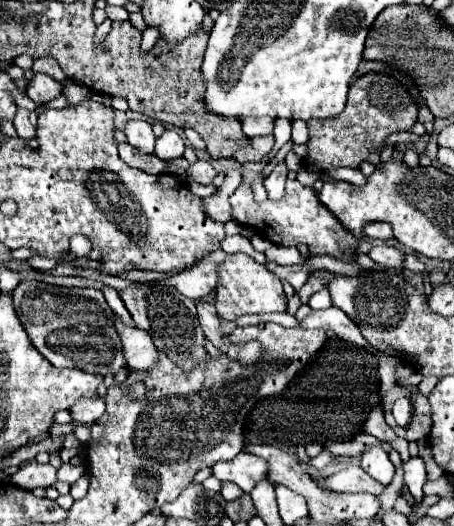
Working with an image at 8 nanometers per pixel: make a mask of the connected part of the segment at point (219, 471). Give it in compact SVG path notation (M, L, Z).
M241 452L237 454L233 460L229 462L217 462L211 466L211 474L221 480L221 482L233 482L237 484L243 492L251 492L253 486L267 478L265 476L265 460L261 460L259 456Z

